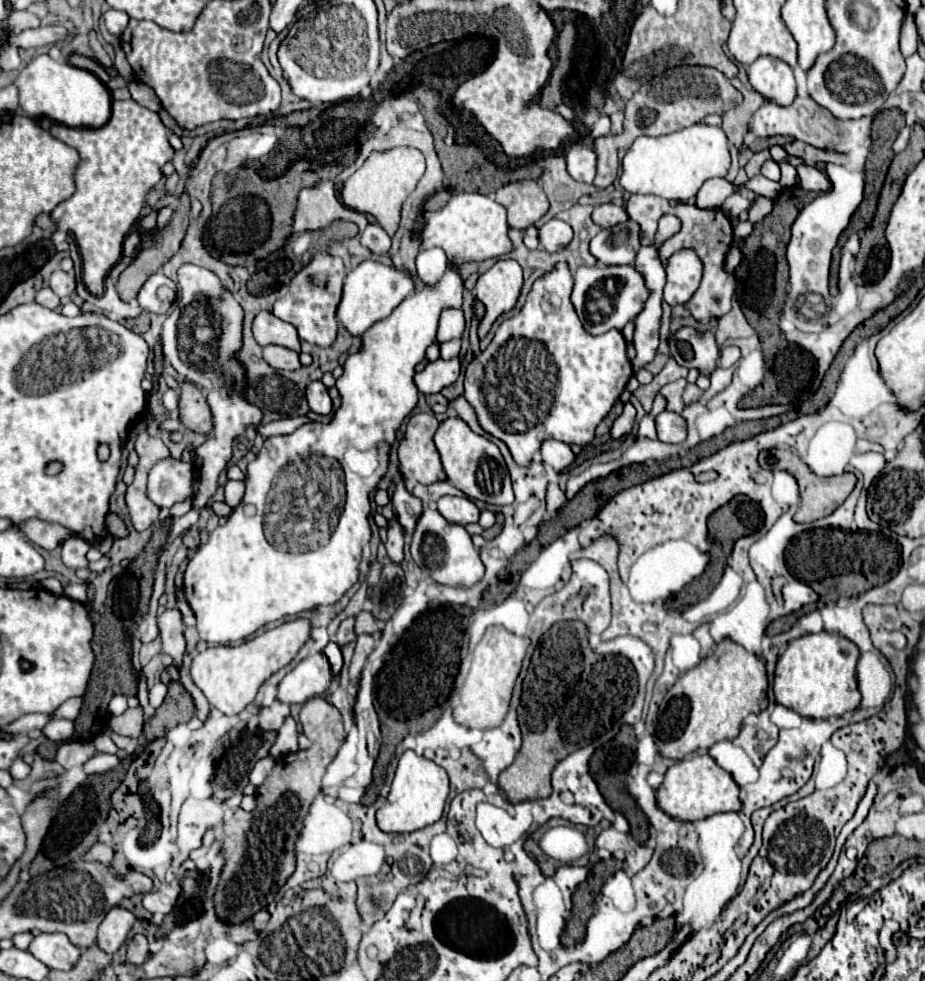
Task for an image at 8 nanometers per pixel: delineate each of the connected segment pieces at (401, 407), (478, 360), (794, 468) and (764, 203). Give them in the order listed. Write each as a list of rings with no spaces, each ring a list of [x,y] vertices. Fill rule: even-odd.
[[[451,261],[435,285],[425,285],[421,291],[411,293],[387,319],[375,323],[363,335],[363,349],[347,357],[343,375],[337,379],[343,401],[331,423],[309,423],[291,435],[269,437],[249,463],[245,497],[227,521],[209,535],[209,541],[197,549],[185,571],[183,593],[197,617],[197,631],[203,641],[221,645],[241,641],[267,623],[299,615],[319,605],[333,605],[357,583],[363,547],[371,539],[367,521],[371,511],[369,497],[387,471],[389,441],[395,439],[399,425],[417,405],[419,393],[413,383],[415,365],[425,359],[425,349],[435,341],[441,313],[451,307],[461,309],[463,279],[459,269],[461,263]],[[311,453],[339,459],[347,501],[339,525],[323,551],[291,555],[267,543],[263,535],[263,507],[275,475],[289,461]]]
[[[557,263],[549,273],[539,277],[519,313],[505,319],[489,347],[477,355],[465,369],[465,393],[463,397],[477,411],[479,423],[493,437],[507,443],[513,459],[523,465],[531,463],[533,455],[545,439],[557,439],[563,443],[587,445],[595,437],[595,429],[619,399],[629,377],[633,375],[631,361],[627,357],[627,343],[621,331],[611,329],[603,335],[591,335],[583,329],[575,307],[571,303],[573,271],[567,263]]]
[[[775,453],[775,467],[777,469],[785,469],[785,471],[791,471],[799,483],[799,491],[801,491],[801,507],[799,511],[795,513],[793,521],[795,523],[811,523],[815,519],[821,519],[821,517],[827,517],[831,515],[845,499],[847,495],[853,491],[855,487],[855,475],[853,473],[843,473],[843,475],[837,475],[837,477],[827,477],[827,479],[821,479],[817,475],[813,475],[809,471],[809,467],[795,455],[791,453]]]
[[[759,195],[759,197],[753,201],[751,209],[749,209],[749,217],[747,217],[747,221],[749,221],[749,223],[759,223],[759,221],[771,211],[771,207],[773,207],[773,201],[767,199],[767,197],[761,197],[761,195]]]

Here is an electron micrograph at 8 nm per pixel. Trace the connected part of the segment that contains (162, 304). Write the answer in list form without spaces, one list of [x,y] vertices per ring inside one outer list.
[[[159,269],[141,287],[139,297],[137,297],[139,305],[153,313],[167,313],[175,299],[175,289],[177,285],[169,277],[165,277],[163,271]]]

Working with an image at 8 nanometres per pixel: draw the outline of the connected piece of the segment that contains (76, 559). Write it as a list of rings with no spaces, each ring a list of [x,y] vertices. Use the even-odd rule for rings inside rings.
[[[69,537],[67,541],[63,541],[63,563],[71,569],[79,569],[79,567],[87,567],[87,551],[93,547],[93,543],[81,539],[81,537]]]

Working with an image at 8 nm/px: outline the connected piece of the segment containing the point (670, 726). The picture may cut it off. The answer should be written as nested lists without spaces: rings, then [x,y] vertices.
[[[731,639],[715,645],[713,655],[705,657],[697,667],[677,679],[663,701],[663,709],[655,725],[655,743],[663,757],[681,761],[697,749],[709,749],[717,741],[735,739],[741,723],[749,713],[759,713],[767,707],[767,673],[765,663],[745,651]]]

